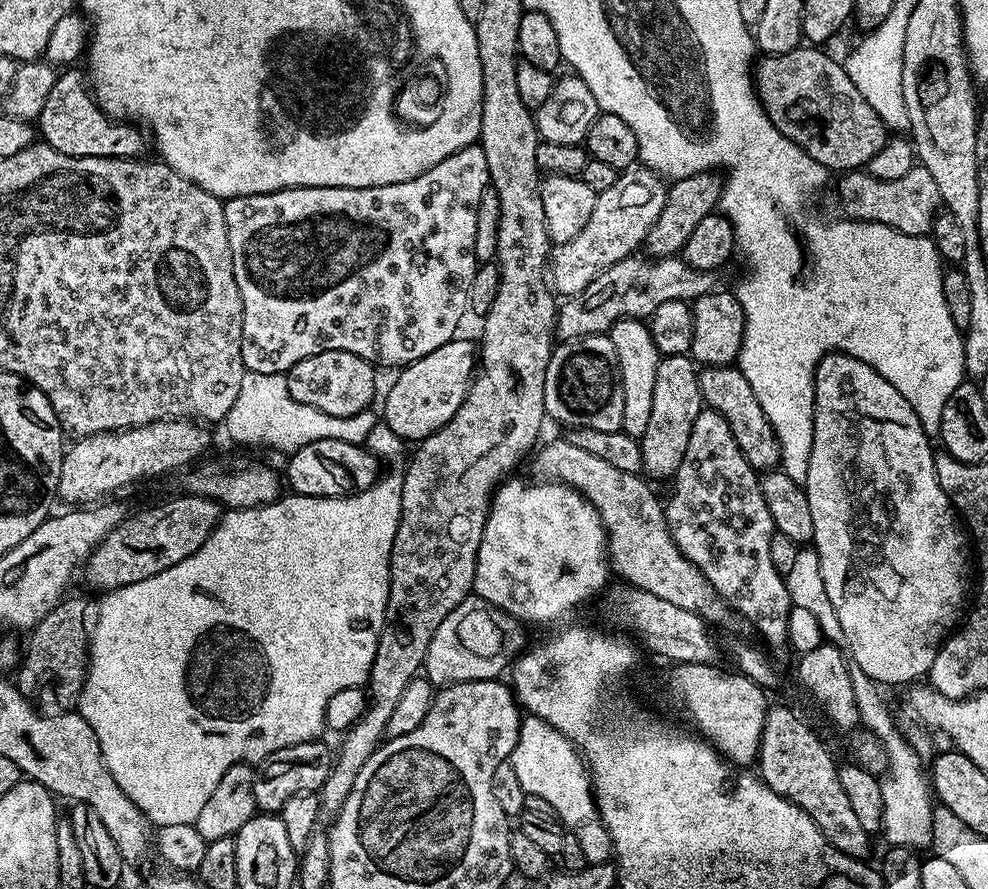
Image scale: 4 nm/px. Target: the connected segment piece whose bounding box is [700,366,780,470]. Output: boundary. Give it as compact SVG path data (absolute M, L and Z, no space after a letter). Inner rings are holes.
M705 367L700 372L700 393L707 407L722 414L722 418L726 418L730 434L734 434L734 442L738 442L742 454L752 468L772 470L779 465L780 443L776 440L776 432L770 426L766 414L762 414L762 406L758 406L758 398L754 398L754 390L750 382L746 382L746 378L740 373L739 367Z

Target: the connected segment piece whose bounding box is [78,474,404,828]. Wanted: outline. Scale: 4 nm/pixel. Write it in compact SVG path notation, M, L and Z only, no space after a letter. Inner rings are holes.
M396 474L396 476L384 476L384 475L381 475L381 476L380 476L380 477L379 477L379 480L378 480L378 482L377 482L377 483L374 483L374 484L371 484L371 486L370 486L370 487L369 487L369 488L367 488L367 489L366 489L366 490L365 490L365 492L353 492L353 493L352 493L352 495L350 495L350 496L298 496L298 495L295 495L295 494L284 494L284 495L281 495L281 497L280 497L280 499L279 499L279 500L276 500L276 501L275 501L275 502L274 502L274 503L272 503L272 504L259 504L259 506L257 506L257 508L233 508L233 509L231 509L231 510L228 510L228 511L225 511L225 512L224 512L224 513L223 513L223 515L221 515L221 517L220 517L220 521L218 521L218 522L217 522L217 524L216 524L216 529L215 529L215 530L214 530L214 531L213 531L213 532L212 532L212 533L211 533L211 534L210 534L210 536L209 536L209 537L208 537L208 538L206 538L206 542L202 542L202 546L198 546L198 550L194 550L194 554L190 554L190 558L182 558L182 562L178 562L178 566L170 566L170 570L162 570L162 574L154 574L154 578L142 578L142 582L134 582L134 583L133 583L133 584L131 584L131 585L130 585L130 586L122 586L122 587L121 587L121 588L119 588L119 589L118 589L118 590L114 590L114 591L113 591L113 592L110 592L110 593L107 593L107 595L105 595L105 596L104 596L104 597L103 597L103 599L101 599L101 600L104 600L104 601L102 601L102 602L101 602L101 604L100 604L100 609L98 609L98 610L97 610L97 612L96 612L96 620L95 620L95 616L94 616L94 623L93 623L93 624L92 624L92 625L91 625L91 628L90 628L90 659L89 659L89 662L88 662L88 677L87 677L87 678L85 678L85 680L84 680L84 689L83 689L83 690L82 690L82 694L81 694L81 695L80 695L80 703L79 703L79 705L78 705L78 711L79 711L79 714L80 714L80 716L81 716L81 717L82 717L82 718L86 718L86 722L90 722L90 730L94 730L94 734L95 734L95 735L96 735L96 737L97 737L97 738L98 738L98 746L99 746L99 747L100 747L100 749L101 749L101 750L102 750L102 758L103 758L103 759L104 759L104 765L106 765L106 766L107 766L107 767L108 767L108 769L109 769L109 770L110 770L110 774L111 774L111 775L112 775L112 777L113 777L113 778L114 778L114 782L118 782L118 786L122 786L122 790L123 790L123 791L124 791L124 793L125 793L125 794L126 794L126 798L130 798L130 802L132 802L132 803L133 803L133 804L134 804L134 806L136 806L136 807L137 807L137 808L138 808L138 810L140 810L140 811L141 811L141 812L142 812L142 814L143 814L143 815L144 815L144 816L145 816L145 817L146 817L146 819L147 819L147 820L149 820L149 822L151 822L151 823L152 823L152 824L153 824L153 825L156 825L156 826L159 826L159 827L160 827L160 828L165 828L165 827L166 827L166 826L178 826L178 825L179 825L179 824L195 824L195 822L196 822L196 819L197 819L197 818L198 818L198 813L200 813L200 812L201 812L201 810L202 810L202 806L206 806L206 798L210 798L210 794L214 794L214 786L218 786L218 782L222 782L222 774L226 774L226 770L230 770L230 766L234 766L234 765L235 765L235 764L243 764L243 763L245 763L245 762L259 762L259 761L262 761L262 760L265 760L265 759L266 759L266 758L267 758L267 757L268 757L268 756L269 756L269 755L270 755L270 754L274 754L274 753L275 753L275 752L277 752L277 751L278 751L278 750L282 750L282 749L283 749L283 748L289 748L289 747L290 747L290 746L294 746L294 745L295 745L295 744L301 744L301 743L302 743L302 742L306 742L306 741L307 741L307 740L314 740L314 739L317 739L317 737L319 737L319 736L320 736L320 735L321 735L321 733L320 733L320 731L321 731L321 732L322 732L322 733L323 733L323 732L324 732L324 731L325 731L325 728L326 728L326 725L325 725L325 722L324 722L324 715L325 715L325 714L326 714L326 702L330 702L330 698L334 698L334 694L338 694L338 690L346 690L346 689L347 689L347 688L355 688L355 687L357 687L357 686L364 686L364 685L367 685L367 683L368 683L368 674L369 674L369 672L371 672L371 671L372 671L372 663L373 663L373 662L374 662L374 654L375 654L375 653L376 653L376 647L377 647L377 646L378 646L378 638L379 638L379 637L380 637L380 631L381 631L381 630L382 630L382 626L383 626L383 625L384 625L384 615L385 615L385 614L386 614L386 602L387 602L387 601L388 601L388 563L389 563L389 562L390 562L390 550L391 550L391 549L392 549L392 547L393 547L393 546L394 546L394 534L395 534L395 533L396 533L396 531L397 531L397 530L398 530L398 522L399 522L399 521L400 521L400 491L401 491L401 490L402 490L402 482L403 482L403 481L404 481L404 477L403 477L403 475L400 475L400 474Z

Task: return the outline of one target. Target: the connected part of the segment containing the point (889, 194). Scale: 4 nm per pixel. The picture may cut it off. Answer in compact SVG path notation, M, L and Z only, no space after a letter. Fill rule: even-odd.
M913 166L910 174L893 180L874 178L867 170L845 172L837 180L840 180L836 184L839 215L849 220L865 220L890 226L911 236L928 236L942 208L937 183L933 175L921 166Z

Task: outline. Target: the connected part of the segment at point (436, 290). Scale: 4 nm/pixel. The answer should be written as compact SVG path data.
M475 143L450 154L450 158L442 158L438 166L426 170L426 174L418 174L418 178L410 178L410 182L394 182L373 188L283 188L270 194L225 200L224 213L234 266L234 282L238 282L244 307L242 362L245 369L258 374L286 374L294 365L302 362L302 358L322 354L326 350L346 350L350 354L358 354L358 358L366 358L373 366L385 364L395 369L397 366L413 364L418 358L426 358L426 354L434 354L438 346L446 346L446 342L457 335L456 327L464 311L467 313L470 308L470 293L478 267L474 254L478 202L482 202L482 194L489 186L486 154L479 143Z

